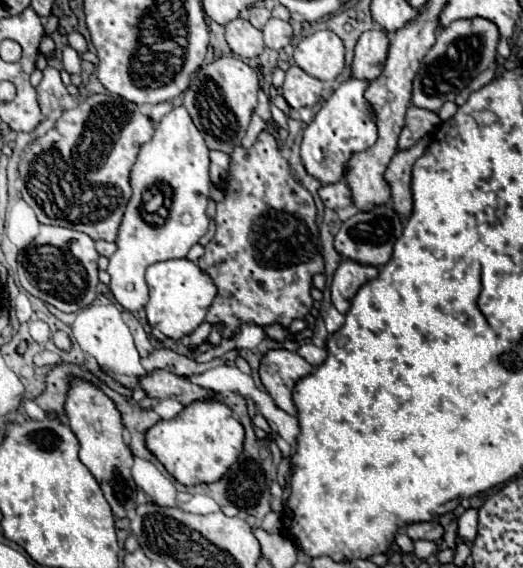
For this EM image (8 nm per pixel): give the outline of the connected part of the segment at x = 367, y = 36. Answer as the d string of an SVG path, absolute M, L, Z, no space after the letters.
M383 29L365 31L355 45L353 77L357 79L377 79L383 71L389 51L389 33Z

